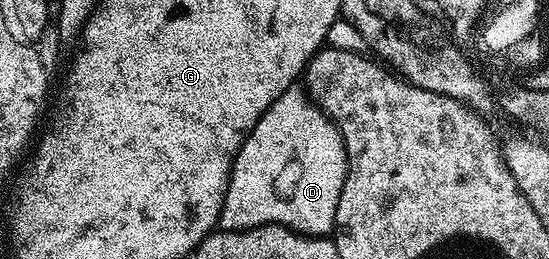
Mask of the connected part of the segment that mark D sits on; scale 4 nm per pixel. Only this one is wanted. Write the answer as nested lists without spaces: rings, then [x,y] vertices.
[[[303,87],[287,88],[269,106],[266,114],[258,118],[254,130],[242,142],[232,173],[228,176],[228,189],[220,211],[219,227],[226,232],[242,232],[264,224],[280,224],[302,236],[327,237],[336,226],[338,198],[348,173],[348,151],[336,124],[313,102]]]

